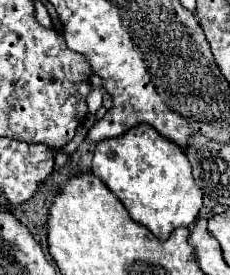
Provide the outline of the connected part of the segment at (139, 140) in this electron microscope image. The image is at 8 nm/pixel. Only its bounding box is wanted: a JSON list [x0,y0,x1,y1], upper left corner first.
[93,125,203,241]

